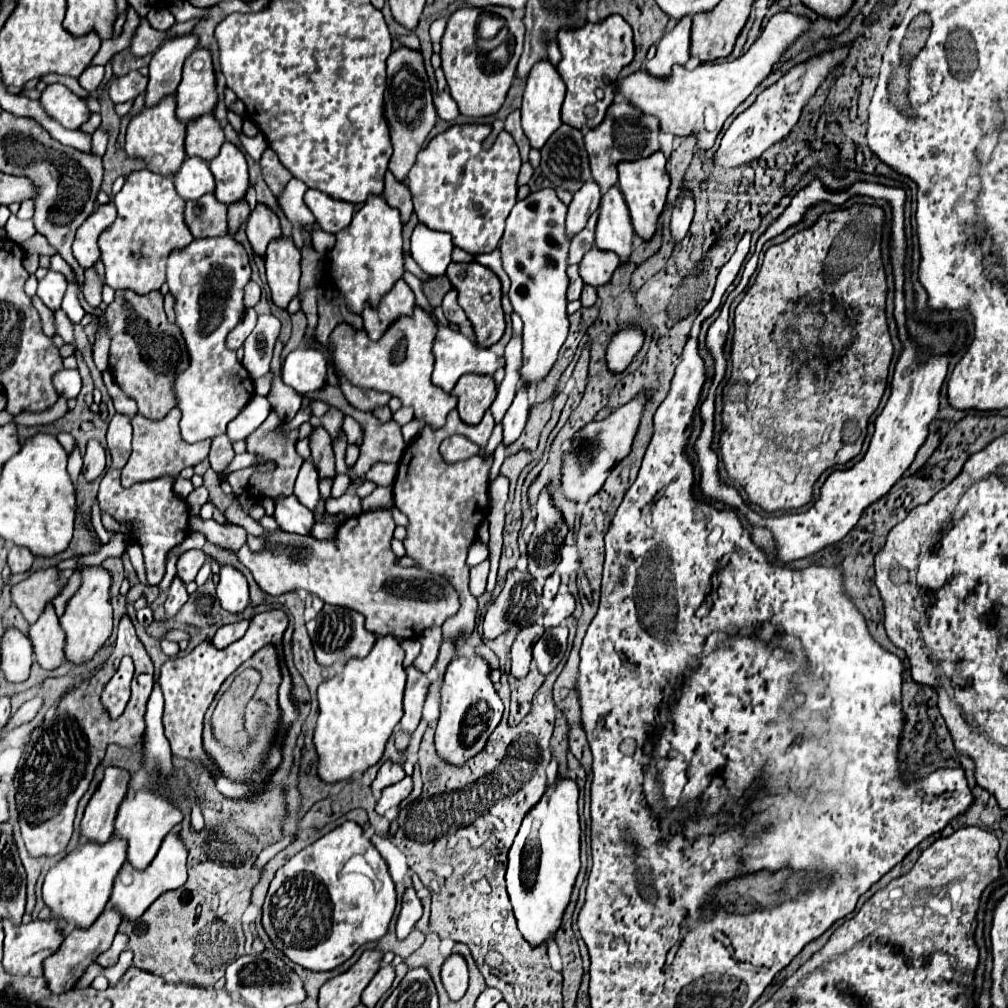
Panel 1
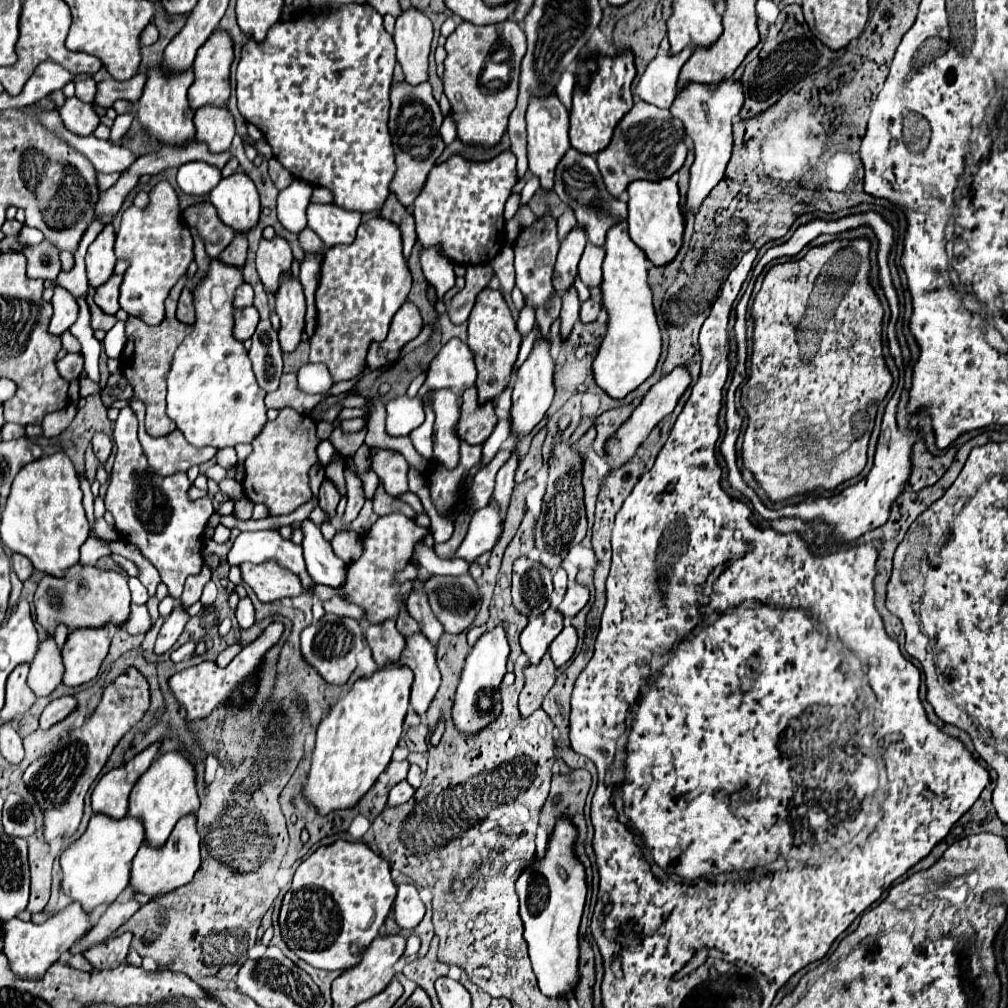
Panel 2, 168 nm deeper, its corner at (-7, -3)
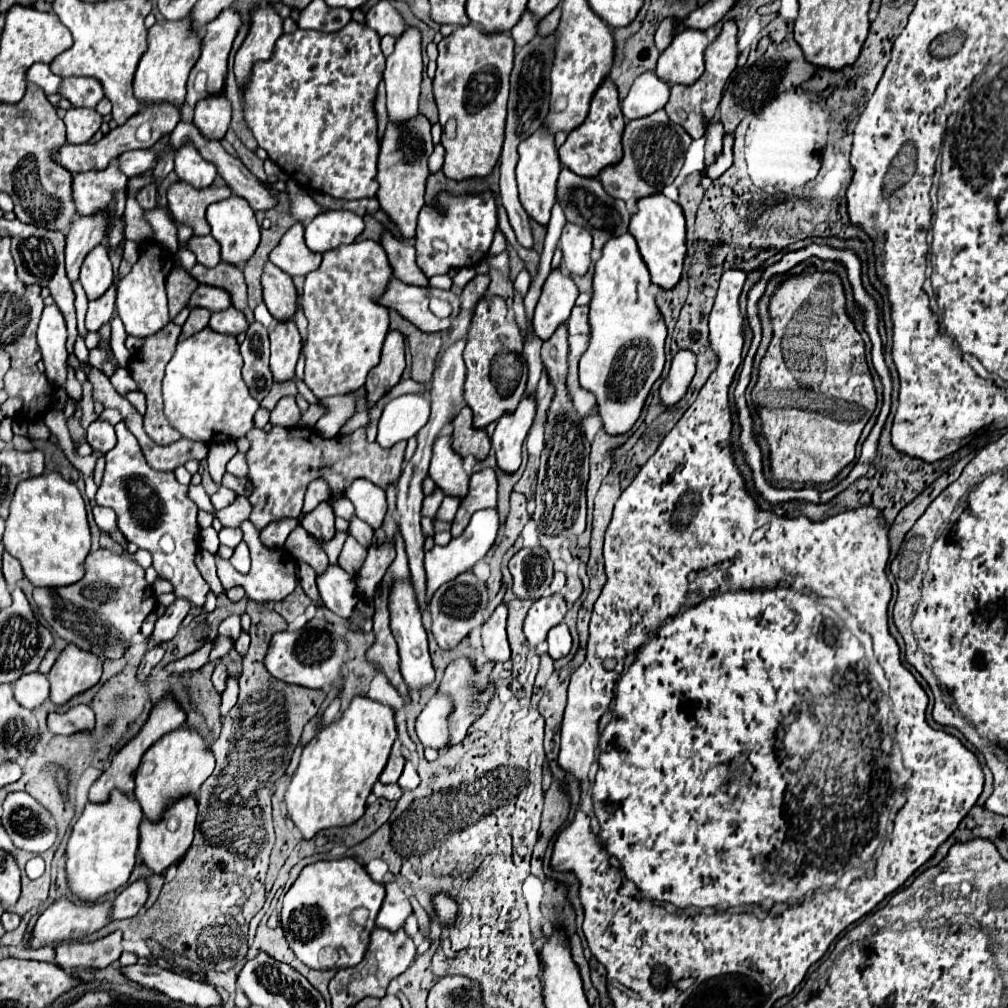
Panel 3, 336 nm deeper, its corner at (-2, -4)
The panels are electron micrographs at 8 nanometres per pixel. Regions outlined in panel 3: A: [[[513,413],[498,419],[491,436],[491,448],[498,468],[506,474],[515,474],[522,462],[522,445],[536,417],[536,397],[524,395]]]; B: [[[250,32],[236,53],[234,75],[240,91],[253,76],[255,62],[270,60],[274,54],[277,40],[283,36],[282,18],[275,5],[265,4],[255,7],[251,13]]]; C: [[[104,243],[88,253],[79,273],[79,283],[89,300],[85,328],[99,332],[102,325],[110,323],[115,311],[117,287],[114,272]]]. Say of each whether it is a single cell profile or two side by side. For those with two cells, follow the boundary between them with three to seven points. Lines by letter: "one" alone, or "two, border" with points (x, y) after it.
A: one
B: one
C: two, border (113, 284), (97, 298), (89, 301)

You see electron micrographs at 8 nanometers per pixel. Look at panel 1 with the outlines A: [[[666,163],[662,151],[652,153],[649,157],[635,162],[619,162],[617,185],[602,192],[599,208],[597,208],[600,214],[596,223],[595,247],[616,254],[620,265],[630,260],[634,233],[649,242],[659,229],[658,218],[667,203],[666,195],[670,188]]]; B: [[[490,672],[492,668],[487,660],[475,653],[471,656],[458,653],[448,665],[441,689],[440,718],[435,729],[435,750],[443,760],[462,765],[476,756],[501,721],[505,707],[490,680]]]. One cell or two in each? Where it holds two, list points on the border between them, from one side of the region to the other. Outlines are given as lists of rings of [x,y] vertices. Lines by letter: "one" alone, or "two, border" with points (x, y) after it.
A: two, border (617, 184), (626, 204), (634, 232)
B: one

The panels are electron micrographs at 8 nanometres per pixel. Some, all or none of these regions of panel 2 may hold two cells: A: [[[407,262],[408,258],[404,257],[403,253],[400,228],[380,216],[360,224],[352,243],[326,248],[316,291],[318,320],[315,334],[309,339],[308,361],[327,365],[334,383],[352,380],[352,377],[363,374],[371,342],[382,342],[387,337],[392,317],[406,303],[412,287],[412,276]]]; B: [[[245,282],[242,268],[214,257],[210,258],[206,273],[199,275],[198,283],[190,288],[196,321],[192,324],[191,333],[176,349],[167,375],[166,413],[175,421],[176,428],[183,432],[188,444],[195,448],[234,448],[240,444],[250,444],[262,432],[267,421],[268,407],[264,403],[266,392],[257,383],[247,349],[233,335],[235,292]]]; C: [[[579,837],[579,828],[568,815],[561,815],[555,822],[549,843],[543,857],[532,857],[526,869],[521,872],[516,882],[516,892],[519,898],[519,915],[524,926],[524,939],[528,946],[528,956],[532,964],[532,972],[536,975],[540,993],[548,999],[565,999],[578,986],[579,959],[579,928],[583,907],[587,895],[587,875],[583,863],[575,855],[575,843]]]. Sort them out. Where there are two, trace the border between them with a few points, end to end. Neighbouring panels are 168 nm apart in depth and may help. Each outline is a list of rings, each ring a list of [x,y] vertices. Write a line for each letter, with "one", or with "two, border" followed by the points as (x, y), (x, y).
A: one
B: one
C: one

